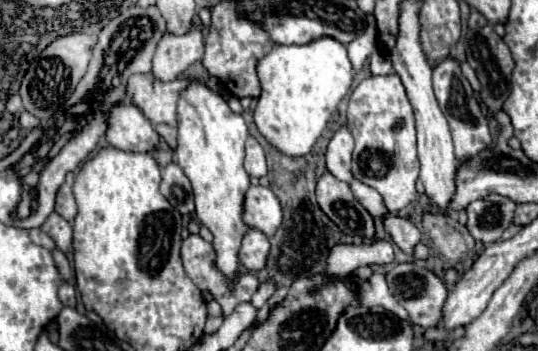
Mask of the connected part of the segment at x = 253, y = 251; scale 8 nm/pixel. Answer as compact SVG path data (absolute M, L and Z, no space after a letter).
M249 228L245 238L243 238L243 246L239 252L241 264L249 270L249 272L259 272L263 270L263 266L267 264L267 256L269 256L269 240L263 232Z

